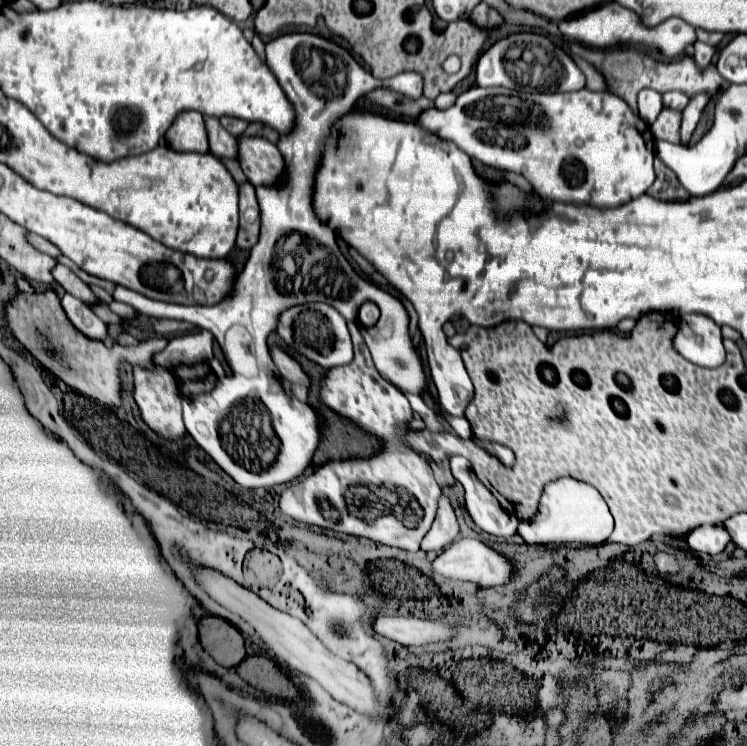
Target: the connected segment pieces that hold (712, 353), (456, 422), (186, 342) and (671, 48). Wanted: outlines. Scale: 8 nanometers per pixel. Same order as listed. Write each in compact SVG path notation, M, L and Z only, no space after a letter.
M704 314L682 316L672 344L686 360L698 366L720 366L724 362L720 326Z
M446 414L447 422L452 429L462 438L468 438L472 434L471 426L465 417L455 417Z
M202 330L200 334L186 334L172 338L168 346L154 354L154 362L164 368L172 366L194 366L198 362L210 362L212 360L212 340L214 336L208 330Z
M668 18L660 26L656 26L656 48L666 58L682 56L684 48L694 42L696 42L694 26L690 26L682 18Z

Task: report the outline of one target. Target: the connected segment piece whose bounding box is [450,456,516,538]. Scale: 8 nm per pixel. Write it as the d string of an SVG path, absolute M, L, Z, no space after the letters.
M452 456L450 470L454 478L464 486L466 510L476 526L494 536L512 536L516 532L516 520L510 518L510 514L498 504L492 492L476 478L470 462L464 456Z

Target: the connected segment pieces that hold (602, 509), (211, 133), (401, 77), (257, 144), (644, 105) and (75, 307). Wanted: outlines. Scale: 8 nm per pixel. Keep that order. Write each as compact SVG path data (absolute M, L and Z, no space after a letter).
M558 478L544 486L540 508L532 520L518 520L518 534L532 544L602 544L614 530L612 514L596 488L576 478Z
M204 116L204 122L206 122L206 128L208 128L208 138L210 138L210 152L218 158L238 158L238 152L236 152L236 136L228 134L218 118L210 118L210 116Z
M404 72L404 74L398 74L398 94L402 96L408 96L412 100L418 100L422 96L422 76L416 74L416 72Z
M238 138L240 164L254 186L272 186L284 172L284 158L276 144L264 138Z
M654 90L640 92L640 96L638 96L638 110L640 110L640 118L646 124L652 124L658 118L658 114L660 114L662 108L664 108L662 94L656 94Z
M64 294L62 308L64 308L68 320L72 322L72 326L78 332L82 332L86 338L102 340L102 342L108 338L108 326L92 312L90 306L80 302L78 298L74 298L70 294Z

